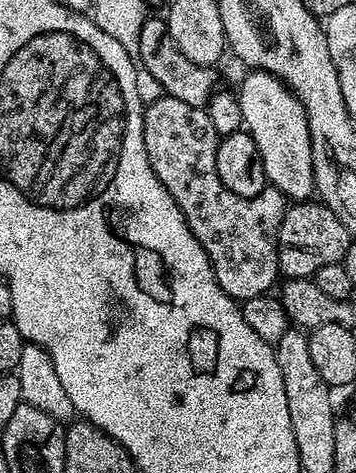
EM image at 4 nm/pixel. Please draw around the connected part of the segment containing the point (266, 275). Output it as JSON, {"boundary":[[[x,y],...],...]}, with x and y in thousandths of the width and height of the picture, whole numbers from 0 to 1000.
{"boundary":[[[444,205],[402,233],[402,283],[441,378],[508,438],[508,455],[520,455],[553,514],[576,522],[618,607],[674,641],[758,622],[772,592],[778,603],[789,586],[778,505],[809,419],[758,395],[708,416],[654,412],[621,387],[604,342],[618,285],[598,277],[579,228],[508,218],[494,205]]]}

